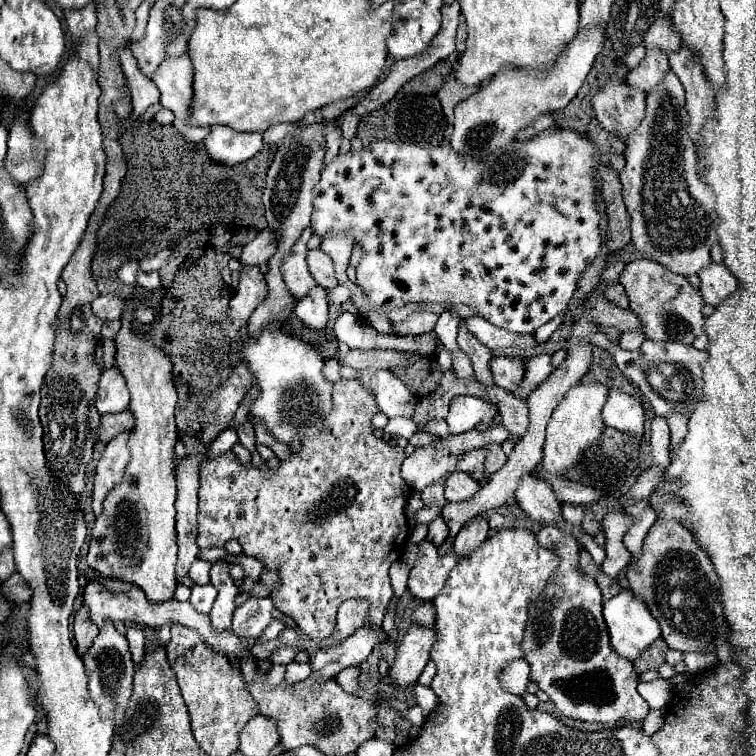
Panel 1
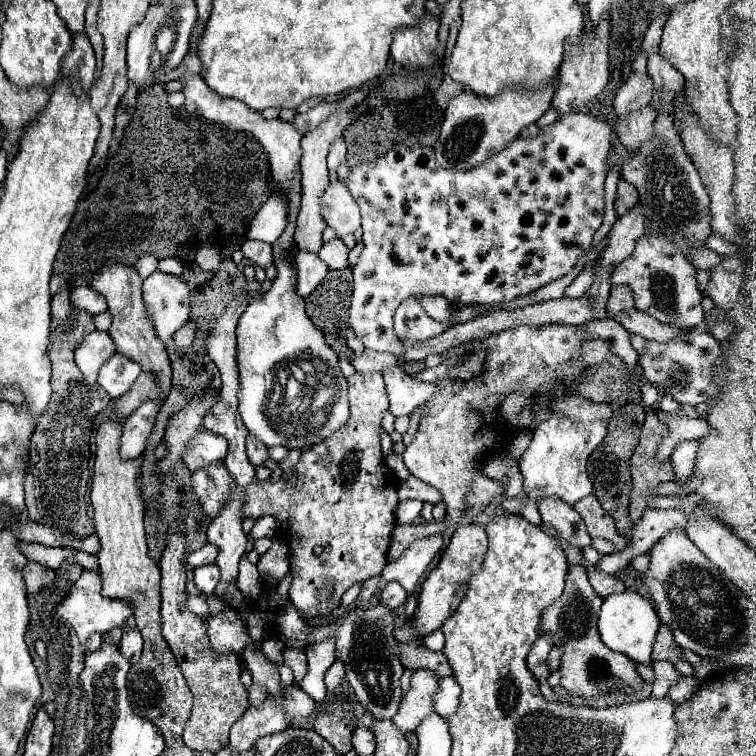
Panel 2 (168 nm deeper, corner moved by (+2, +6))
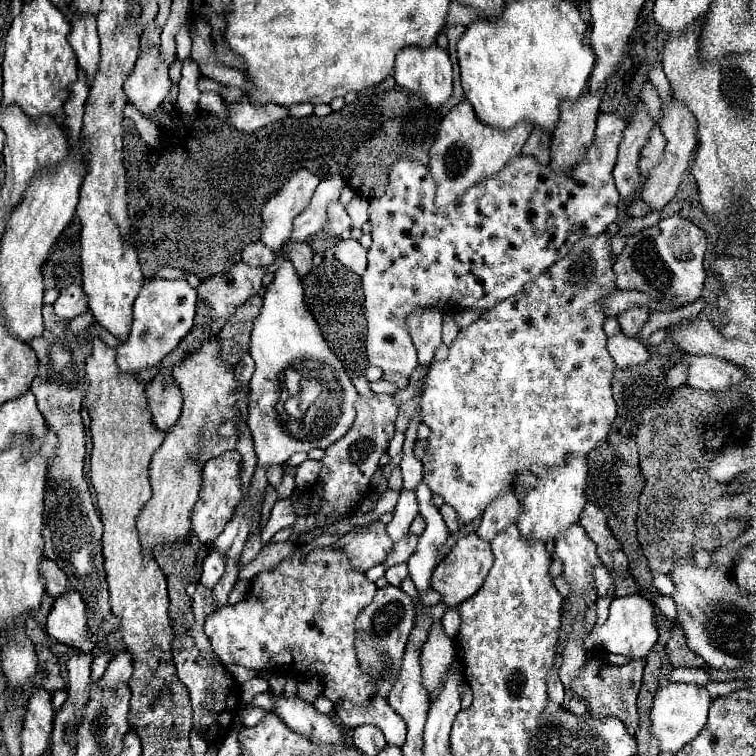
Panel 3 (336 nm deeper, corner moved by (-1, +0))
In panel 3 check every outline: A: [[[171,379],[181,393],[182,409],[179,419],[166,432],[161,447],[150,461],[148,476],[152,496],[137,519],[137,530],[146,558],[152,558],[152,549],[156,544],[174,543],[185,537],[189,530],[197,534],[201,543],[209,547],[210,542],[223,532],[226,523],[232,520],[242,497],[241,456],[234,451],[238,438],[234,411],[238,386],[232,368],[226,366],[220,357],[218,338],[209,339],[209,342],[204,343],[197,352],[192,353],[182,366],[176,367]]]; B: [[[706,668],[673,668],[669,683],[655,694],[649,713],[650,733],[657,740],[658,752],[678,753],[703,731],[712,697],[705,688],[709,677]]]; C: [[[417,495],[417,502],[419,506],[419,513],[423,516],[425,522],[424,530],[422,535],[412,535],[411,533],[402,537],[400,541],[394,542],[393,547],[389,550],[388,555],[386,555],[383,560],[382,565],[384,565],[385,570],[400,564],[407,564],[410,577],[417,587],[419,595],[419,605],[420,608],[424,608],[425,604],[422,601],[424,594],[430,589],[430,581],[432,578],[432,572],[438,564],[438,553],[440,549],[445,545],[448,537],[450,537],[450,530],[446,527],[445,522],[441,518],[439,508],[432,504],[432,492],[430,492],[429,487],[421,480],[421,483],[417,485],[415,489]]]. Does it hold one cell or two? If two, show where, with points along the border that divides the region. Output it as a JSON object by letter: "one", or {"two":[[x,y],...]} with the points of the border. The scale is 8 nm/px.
{"A":{"two":[[233,451],[224,450],[204,463],[201,470],[200,491],[190,517],[192,529]]},"B":{"two":[[669,683],[689,682],[704,686]]},"C":{"two":[[420,536],[415,551],[406,563]]}}

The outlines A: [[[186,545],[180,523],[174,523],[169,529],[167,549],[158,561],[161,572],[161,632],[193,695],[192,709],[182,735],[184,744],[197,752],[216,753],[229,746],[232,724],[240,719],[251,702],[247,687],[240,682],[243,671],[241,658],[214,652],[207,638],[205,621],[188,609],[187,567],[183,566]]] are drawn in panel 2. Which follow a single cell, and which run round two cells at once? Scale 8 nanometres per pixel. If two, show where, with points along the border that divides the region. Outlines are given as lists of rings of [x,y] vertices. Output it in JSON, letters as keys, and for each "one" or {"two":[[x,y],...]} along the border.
{"A":"one"}

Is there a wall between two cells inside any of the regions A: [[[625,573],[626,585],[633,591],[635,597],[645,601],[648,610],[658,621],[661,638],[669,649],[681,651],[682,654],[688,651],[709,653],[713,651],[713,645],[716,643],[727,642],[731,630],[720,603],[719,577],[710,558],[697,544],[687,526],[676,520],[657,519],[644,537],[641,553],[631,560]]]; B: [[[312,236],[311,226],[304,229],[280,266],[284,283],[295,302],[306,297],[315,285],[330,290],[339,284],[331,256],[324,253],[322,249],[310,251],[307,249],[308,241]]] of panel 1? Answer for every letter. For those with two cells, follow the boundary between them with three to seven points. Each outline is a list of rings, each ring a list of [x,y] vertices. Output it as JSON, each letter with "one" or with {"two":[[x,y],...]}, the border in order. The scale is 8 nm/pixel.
{"A":"one","B":{"two":[[308,250],[305,257],[306,265],[311,277],[317,284]]}}

